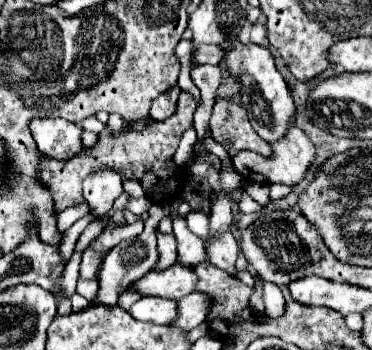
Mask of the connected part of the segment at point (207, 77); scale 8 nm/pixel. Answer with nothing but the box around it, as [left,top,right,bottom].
[191,64,221,134]

